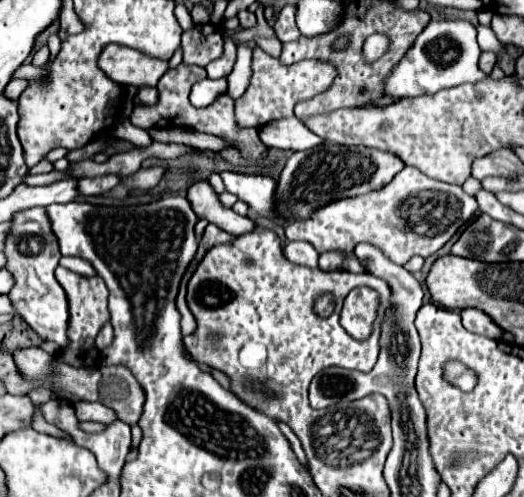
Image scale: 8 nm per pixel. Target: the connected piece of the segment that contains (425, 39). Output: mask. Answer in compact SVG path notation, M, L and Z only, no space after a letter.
M464 19L456 21L430 21L428 27L418 35L400 63L394 65L394 71L384 79L384 93L404 99L432 95L442 89L458 87L462 83L476 83L486 77L478 67L480 47L476 41L476 27Z

